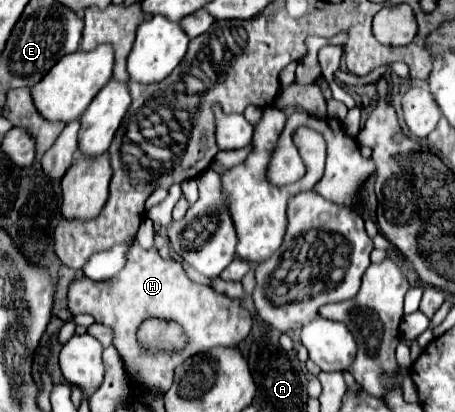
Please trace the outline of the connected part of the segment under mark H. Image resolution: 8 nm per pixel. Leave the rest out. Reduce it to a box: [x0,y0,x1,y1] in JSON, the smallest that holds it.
[68,243,252,393]

